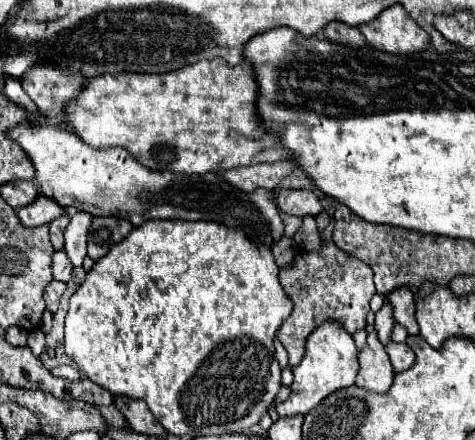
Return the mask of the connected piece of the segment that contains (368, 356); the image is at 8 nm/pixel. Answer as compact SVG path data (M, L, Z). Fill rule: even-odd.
M376 333L368 335L366 347L358 353L358 363L360 363L360 371L356 377L358 387L364 387L374 393L386 393L390 389L394 379L394 369Z

